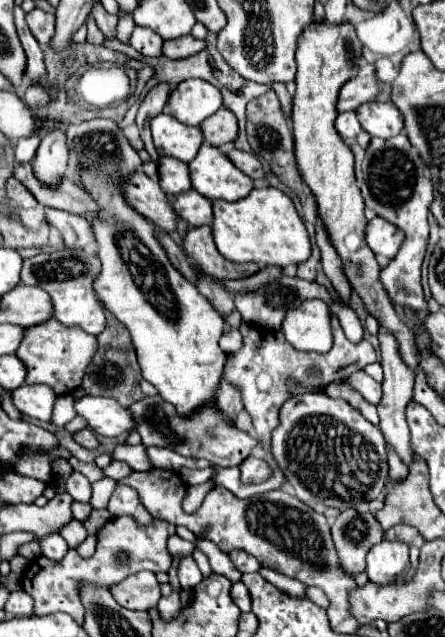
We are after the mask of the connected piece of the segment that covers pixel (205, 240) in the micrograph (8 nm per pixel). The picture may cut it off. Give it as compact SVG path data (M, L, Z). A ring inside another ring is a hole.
M211 226L191 228L183 240L183 250L203 268L205 274L211 274L219 280L249 278L259 270L257 264L235 264L225 260L213 242Z

